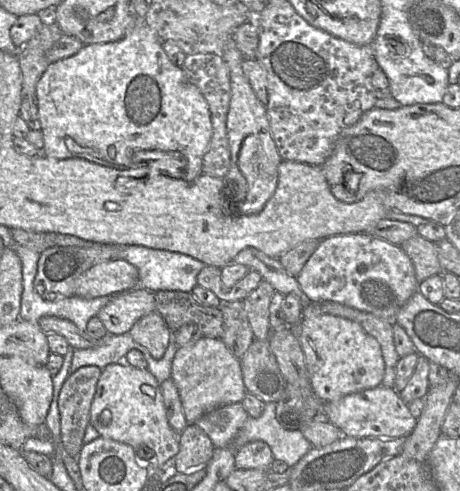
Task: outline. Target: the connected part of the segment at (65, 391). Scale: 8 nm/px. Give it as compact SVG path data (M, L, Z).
M82 366L64 381L58 396L61 443L66 452L79 458L85 428L90 424L90 408L102 369Z

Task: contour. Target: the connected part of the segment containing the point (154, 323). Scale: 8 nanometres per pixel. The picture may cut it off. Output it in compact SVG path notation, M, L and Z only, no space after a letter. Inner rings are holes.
M154 311L140 318L129 334L135 342L147 348L153 358L160 359L167 349L172 331L163 317Z

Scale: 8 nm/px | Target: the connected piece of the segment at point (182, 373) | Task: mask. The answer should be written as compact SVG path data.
M203 336L192 346L178 347L172 361L171 379L178 389L188 424L195 424L203 415L220 406L241 402L246 393L240 360L218 338Z

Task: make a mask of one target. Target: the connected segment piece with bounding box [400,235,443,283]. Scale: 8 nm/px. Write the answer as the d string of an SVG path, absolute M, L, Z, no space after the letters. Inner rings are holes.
M416 235L404 241L400 247L411 259L419 283L430 276L443 273L436 243Z

